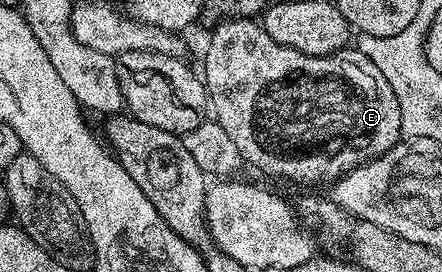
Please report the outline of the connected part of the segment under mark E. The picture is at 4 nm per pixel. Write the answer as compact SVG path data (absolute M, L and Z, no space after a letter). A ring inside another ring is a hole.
M223 18L214 27L210 35L210 44L206 47L206 71L204 70L204 82L208 96L208 107L213 118L222 126L224 133L232 137L236 149L240 149L243 160L247 164L259 167L270 175L279 175L282 179L295 179L298 183L326 183L333 184L334 180L342 178L352 169L364 165L373 159L379 159L388 149L392 149L403 138L401 129L401 117L399 102L396 95L388 85L388 80L372 65L372 61L357 49L337 51L331 55L305 55L296 49L288 49L276 45L272 37L264 30L261 22L254 19L228 19Z

